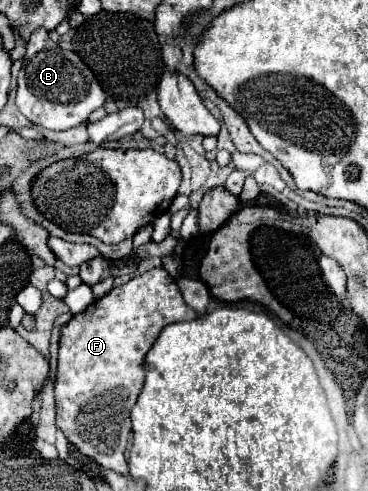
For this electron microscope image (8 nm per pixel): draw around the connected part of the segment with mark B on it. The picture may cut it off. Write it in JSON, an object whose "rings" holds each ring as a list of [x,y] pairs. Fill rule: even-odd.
{"rings":[[[34,29],[18,73],[16,105],[32,125],[52,131],[66,131],[80,123],[88,123],[90,113],[106,105],[106,93],[90,67],[74,51],[60,49],[48,37],[46,29]]]}

